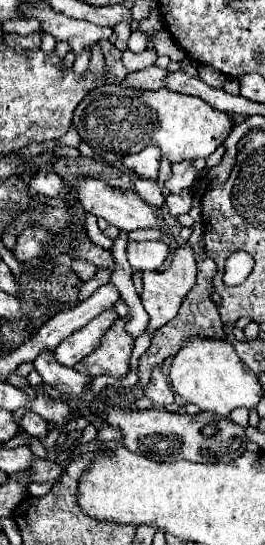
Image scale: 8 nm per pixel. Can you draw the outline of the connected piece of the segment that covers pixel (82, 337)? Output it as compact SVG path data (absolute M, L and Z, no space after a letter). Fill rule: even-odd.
M114 308L104 310L102 314L98 314L96 318L92 318L84 328L76 330L70 338L66 338L64 342L58 344L58 348L54 350L56 360L64 366L74 366L80 358L88 356L92 350L98 348L102 336L106 334L106 330L112 326L112 322L118 318Z

